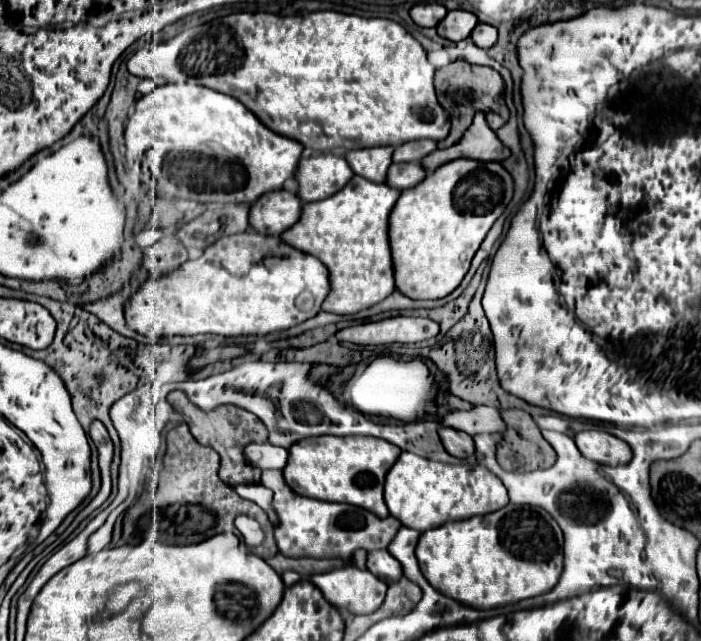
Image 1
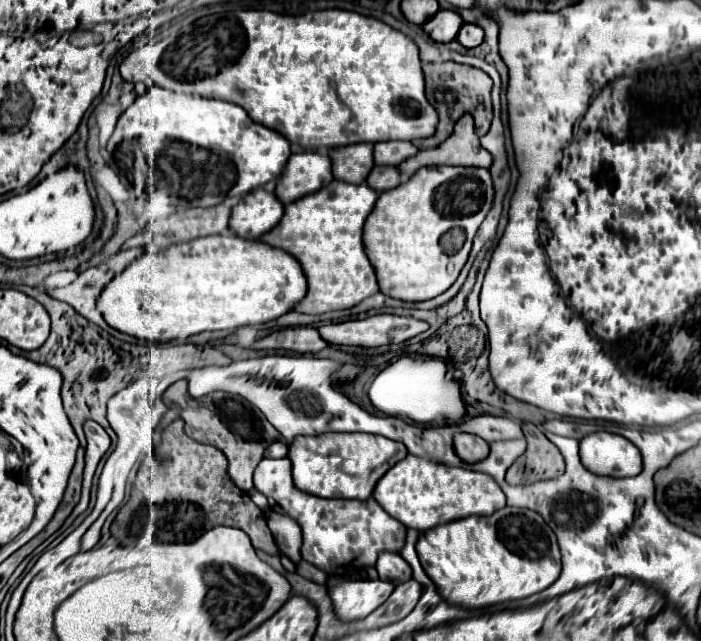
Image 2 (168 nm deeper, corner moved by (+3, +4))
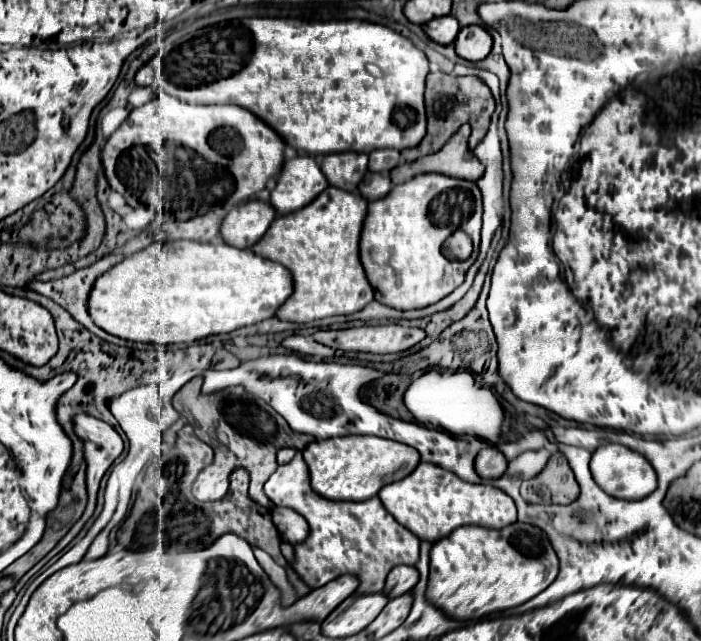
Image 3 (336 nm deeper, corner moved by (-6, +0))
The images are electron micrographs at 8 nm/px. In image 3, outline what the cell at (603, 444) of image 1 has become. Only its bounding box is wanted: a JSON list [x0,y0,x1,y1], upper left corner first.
[591,443,657,499]

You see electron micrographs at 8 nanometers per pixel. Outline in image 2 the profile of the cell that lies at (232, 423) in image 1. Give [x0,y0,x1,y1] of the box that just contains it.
[166,383,284,491]

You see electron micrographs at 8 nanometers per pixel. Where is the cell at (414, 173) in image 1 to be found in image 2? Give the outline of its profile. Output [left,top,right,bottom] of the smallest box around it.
[368,167,400,191]

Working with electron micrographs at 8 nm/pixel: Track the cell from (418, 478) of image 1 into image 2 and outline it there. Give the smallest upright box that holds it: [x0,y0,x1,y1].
[372,455,506,531]

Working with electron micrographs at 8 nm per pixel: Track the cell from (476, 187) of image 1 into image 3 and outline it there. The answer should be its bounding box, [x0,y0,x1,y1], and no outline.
[361,173,483,309]

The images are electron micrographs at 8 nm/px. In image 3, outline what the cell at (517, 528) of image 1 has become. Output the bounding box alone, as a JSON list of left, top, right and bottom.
[427,521,559,621]

